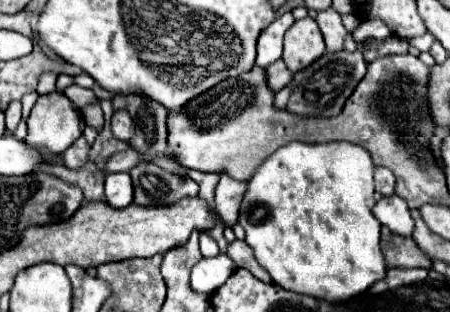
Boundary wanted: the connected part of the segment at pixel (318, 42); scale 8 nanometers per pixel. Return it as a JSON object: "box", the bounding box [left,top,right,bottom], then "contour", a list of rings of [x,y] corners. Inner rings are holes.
{"box":[282,16,326,72],"contour":[[[310,16],[296,20],[284,36],[282,58],[290,72],[298,72],[298,70],[310,66],[324,52],[326,52],[324,38],[320,34],[316,20]]]}

